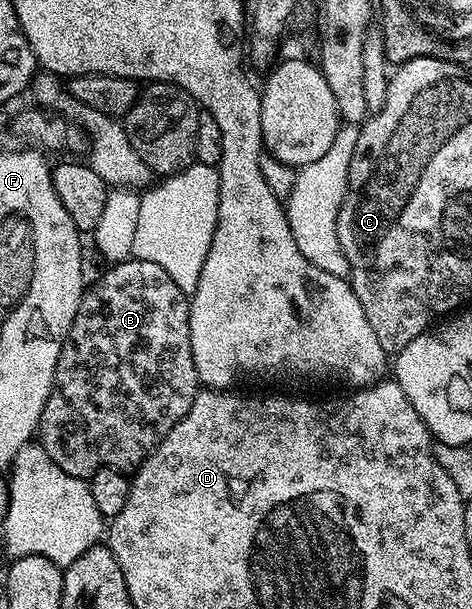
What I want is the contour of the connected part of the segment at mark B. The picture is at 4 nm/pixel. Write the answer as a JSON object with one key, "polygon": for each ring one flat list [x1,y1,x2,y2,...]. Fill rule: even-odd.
{"polygon":[[129,257,123,263,111,264,107,269,109,271,93,287,91,284,80,298,78,313,70,325,68,335,64,338,64,344,60,350,52,391,40,414,38,442,46,449,50,461,54,461,54,465,58,465,58,469,70,473,75,479,87,480,100,467,113,467,116,471,125,473,139,468,140,464,155,451,156,446,164,440,166,433,170,433,170,429,174,429,174,425,178,425,178,421,182,421,182,417,186,417,198,390,194,357,190,349,190,325,188,324,190,321,188,312,190,299,186,292,178,289,178,285,174,285,174,281,170,281,170,273,166,273,166,269,162,269,162,265,158,265,154,261]]}

